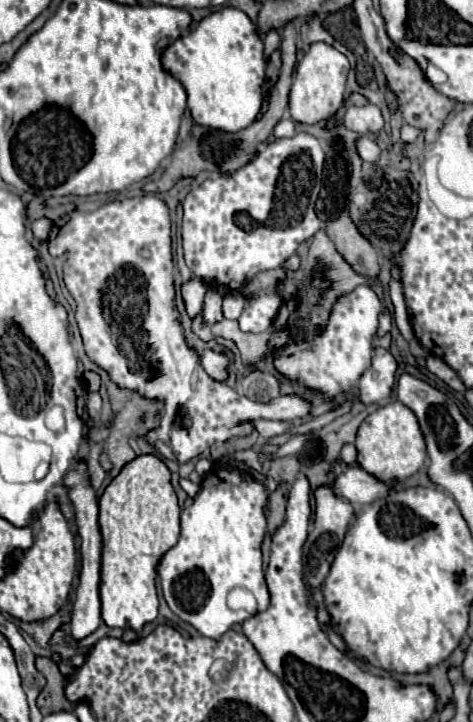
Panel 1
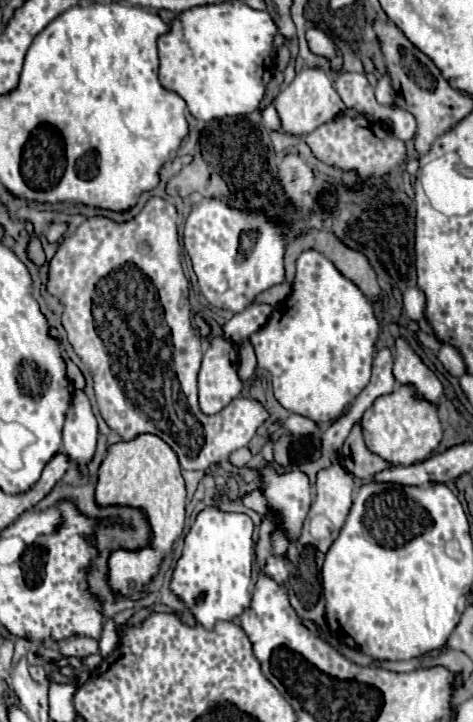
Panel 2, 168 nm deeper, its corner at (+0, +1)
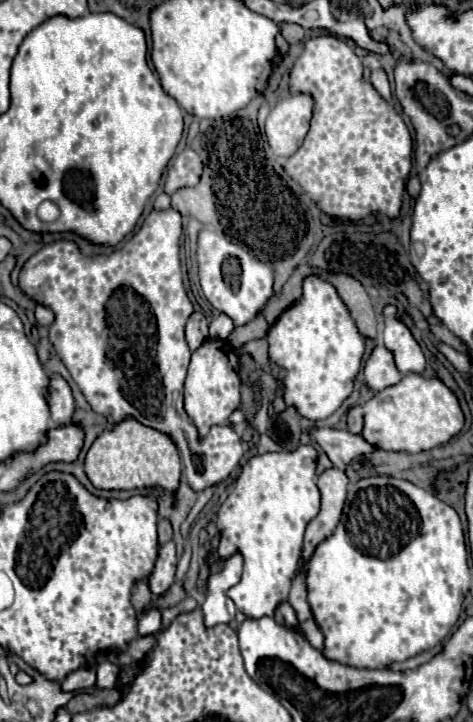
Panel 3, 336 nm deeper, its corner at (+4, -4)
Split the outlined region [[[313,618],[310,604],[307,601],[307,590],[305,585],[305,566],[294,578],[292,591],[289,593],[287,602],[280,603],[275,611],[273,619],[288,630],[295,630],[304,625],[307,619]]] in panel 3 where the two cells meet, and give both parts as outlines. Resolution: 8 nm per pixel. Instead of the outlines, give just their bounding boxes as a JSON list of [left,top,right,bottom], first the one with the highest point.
[[287,566,313,626],[273,602,301,630]]

